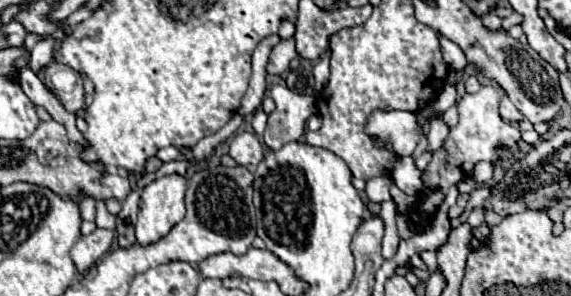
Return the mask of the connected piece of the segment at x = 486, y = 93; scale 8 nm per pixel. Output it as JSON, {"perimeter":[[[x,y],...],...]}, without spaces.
{"perimeter":[[[482,86],[480,92],[476,94],[464,94],[458,102],[458,124],[450,128],[450,134],[446,142],[432,152],[432,160],[428,168],[422,174],[422,184],[424,184],[424,194],[418,206],[414,208],[414,214],[410,218],[414,224],[422,226],[432,218],[432,214],[442,206],[446,192],[450,186],[456,186],[460,180],[472,176],[474,166],[478,162],[492,162],[496,164],[506,152],[514,150],[520,142],[520,130],[512,128],[512,124],[504,122],[498,114],[498,104],[500,104],[500,92],[492,86]]]}

